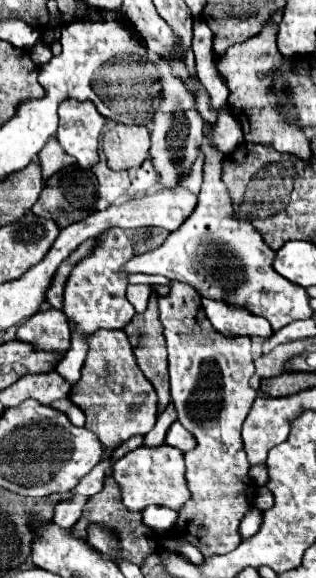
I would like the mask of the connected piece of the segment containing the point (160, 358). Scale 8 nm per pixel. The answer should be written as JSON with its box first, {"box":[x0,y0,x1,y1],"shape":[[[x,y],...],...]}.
{"box":[125,287,171,413],"shape":[[[151,287],[151,297],[149,297],[149,305],[143,313],[137,313],[129,325],[125,325],[125,333],[133,345],[135,357],[137,357],[137,365],[143,371],[143,375],[151,381],[151,385],[155,387],[157,395],[159,395],[159,413],[167,407],[171,395],[169,395],[169,373],[167,373],[167,347],[163,341],[163,325],[159,325],[159,309],[157,309],[157,301],[155,301],[157,293]]]}

